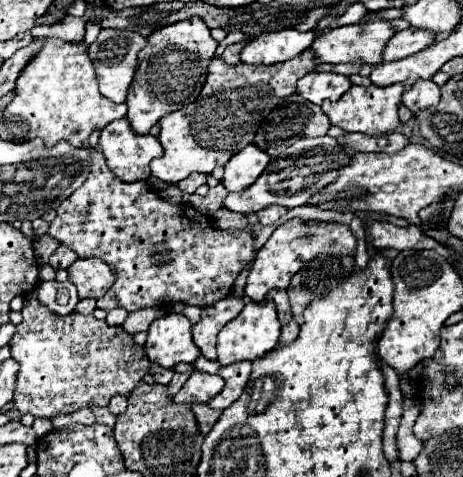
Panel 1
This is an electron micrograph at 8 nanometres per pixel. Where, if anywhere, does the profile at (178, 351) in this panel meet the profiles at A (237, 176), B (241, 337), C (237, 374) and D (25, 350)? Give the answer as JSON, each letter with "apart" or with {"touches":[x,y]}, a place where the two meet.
{"A":"apart","B":"apart","C":"apart","D":{"touches":[146,354]}}

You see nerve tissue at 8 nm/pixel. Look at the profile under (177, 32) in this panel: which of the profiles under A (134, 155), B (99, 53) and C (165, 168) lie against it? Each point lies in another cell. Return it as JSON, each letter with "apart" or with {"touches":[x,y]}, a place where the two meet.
{"A":{"touches":[132,128]},"B":{"touches":[134,69]},"C":{"touches":[196,97]}}

